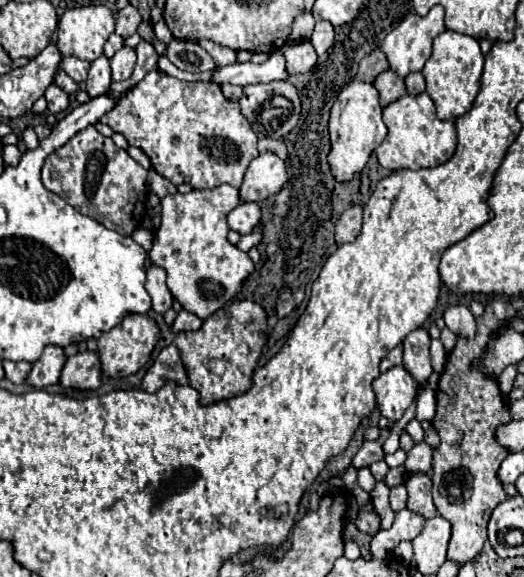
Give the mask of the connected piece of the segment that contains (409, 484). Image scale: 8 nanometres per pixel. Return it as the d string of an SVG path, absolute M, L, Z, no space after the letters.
M408 473L408 477L404 479L404 487L408 491L408 501L406 501L406 509L410 509L412 513L422 515L424 519L432 519L436 517L436 507L434 507L434 499L432 499L432 479L426 473Z

